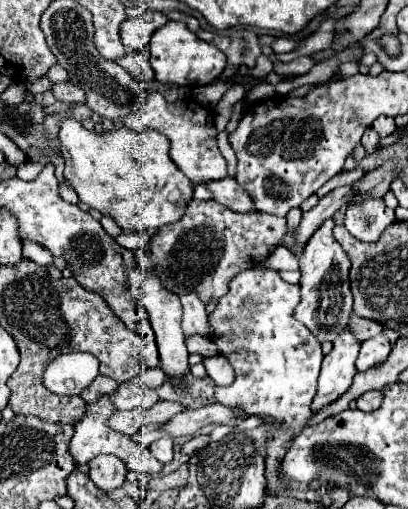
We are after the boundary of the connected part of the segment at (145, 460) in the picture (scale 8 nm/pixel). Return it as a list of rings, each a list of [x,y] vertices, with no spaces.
[[[102,395],[98,399],[98,403],[94,405],[88,405],[86,409],[86,415],[84,419],[76,425],[76,433],[70,441],[70,455],[74,457],[74,463],[76,465],[84,465],[88,463],[90,459],[94,459],[96,455],[100,453],[110,453],[110,455],[116,455],[118,459],[122,459],[126,463],[128,469],[132,471],[140,471],[140,473],[148,473],[148,475],[154,475],[154,473],[160,473],[162,471],[162,463],[158,459],[152,457],[152,453],[140,445],[136,445],[128,435],[122,435],[122,433],[116,433],[114,429],[110,429],[106,425],[108,417],[114,413],[114,405],[110,403],[108,395]]]

